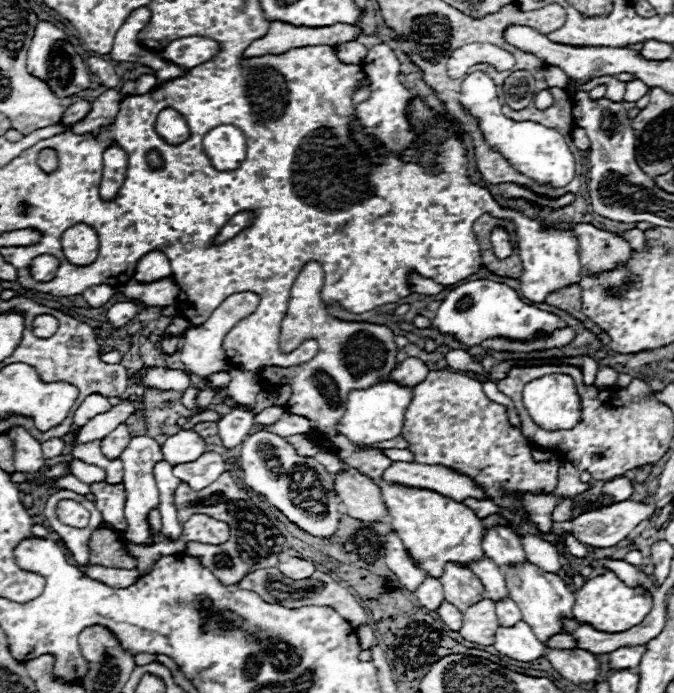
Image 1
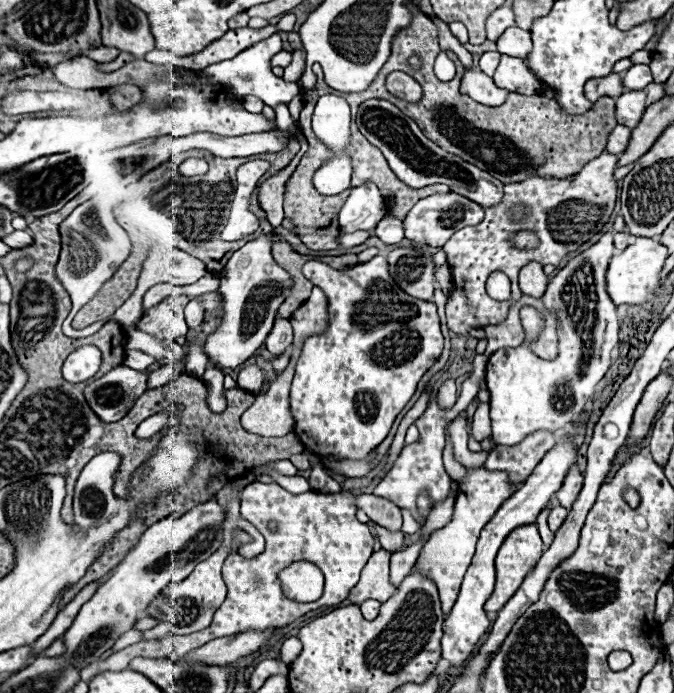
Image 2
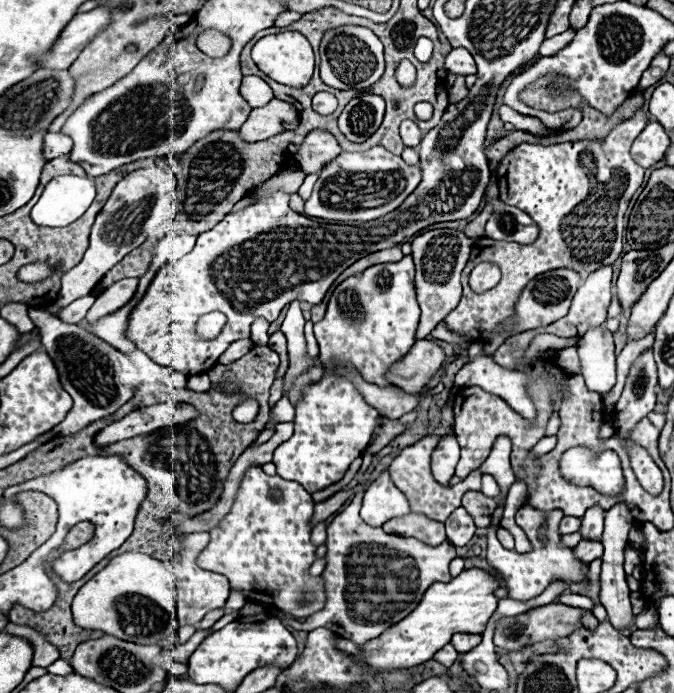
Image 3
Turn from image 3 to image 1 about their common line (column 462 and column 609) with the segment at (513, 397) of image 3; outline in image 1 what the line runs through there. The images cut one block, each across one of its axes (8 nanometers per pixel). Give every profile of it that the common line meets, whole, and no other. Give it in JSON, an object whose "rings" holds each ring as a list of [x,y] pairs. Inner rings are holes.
{"rings":[[[604,366],[604,368],[598,370],[598,376],[596,376],[594,384],[598,388],[610,388],[610,386],[616,384],[616,378],[618,378],[618,372],[614,368],[610,368],[610,366]]]}

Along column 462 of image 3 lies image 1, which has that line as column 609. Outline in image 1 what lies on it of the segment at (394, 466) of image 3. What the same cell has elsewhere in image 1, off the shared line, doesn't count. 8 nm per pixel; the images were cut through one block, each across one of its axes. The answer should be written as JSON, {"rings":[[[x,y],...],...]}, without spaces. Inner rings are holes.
{"rings":[[[612,478],[604,484],[602,494],[612,496],[616,502],[624,502],[634,494],[634,482],[630,478]]]}

